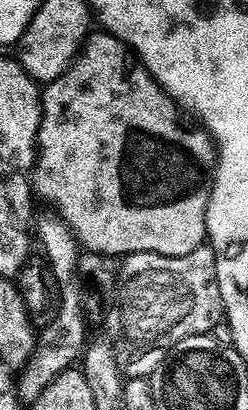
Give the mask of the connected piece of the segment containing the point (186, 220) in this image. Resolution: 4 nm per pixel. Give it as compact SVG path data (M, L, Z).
M100 29L89 34L84 40L80 54L57 77L53 83L43 88L40 96L40 129L36 138L38 156L31 172L31 186L37 196L53 203L55 214L64 219L68 227L76 234L76 241L84 251L96 251L100 255L123 257L139 251L158 253L166 257L182 257L194 253L194 249L205 246L208 230L206 229L206 209L212 192L212 182L216 179L216 161L218 148L207 128L195 118L189 117L176 100L160 88L160 82L144 68L131 49L118 37L109 35Z

